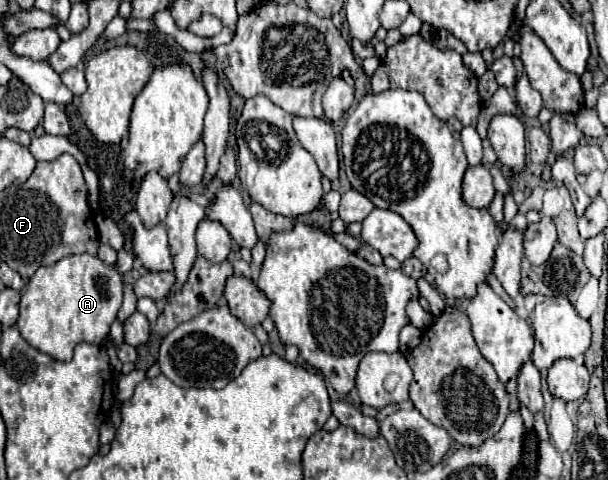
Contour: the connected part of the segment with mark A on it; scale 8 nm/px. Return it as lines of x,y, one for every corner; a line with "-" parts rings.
89,253
69,255
57,261
55,265
39,267
35,275
29,279
27,289
21,293
21,315
17,321
17,329
21,331
23,339
31,347
51,355
53,359
71,361
73,349
77,343
81,341
101,343
105,339
111,323
117,317
121,301
123,301
123,279
113,265
107,265
99,257
89,255

